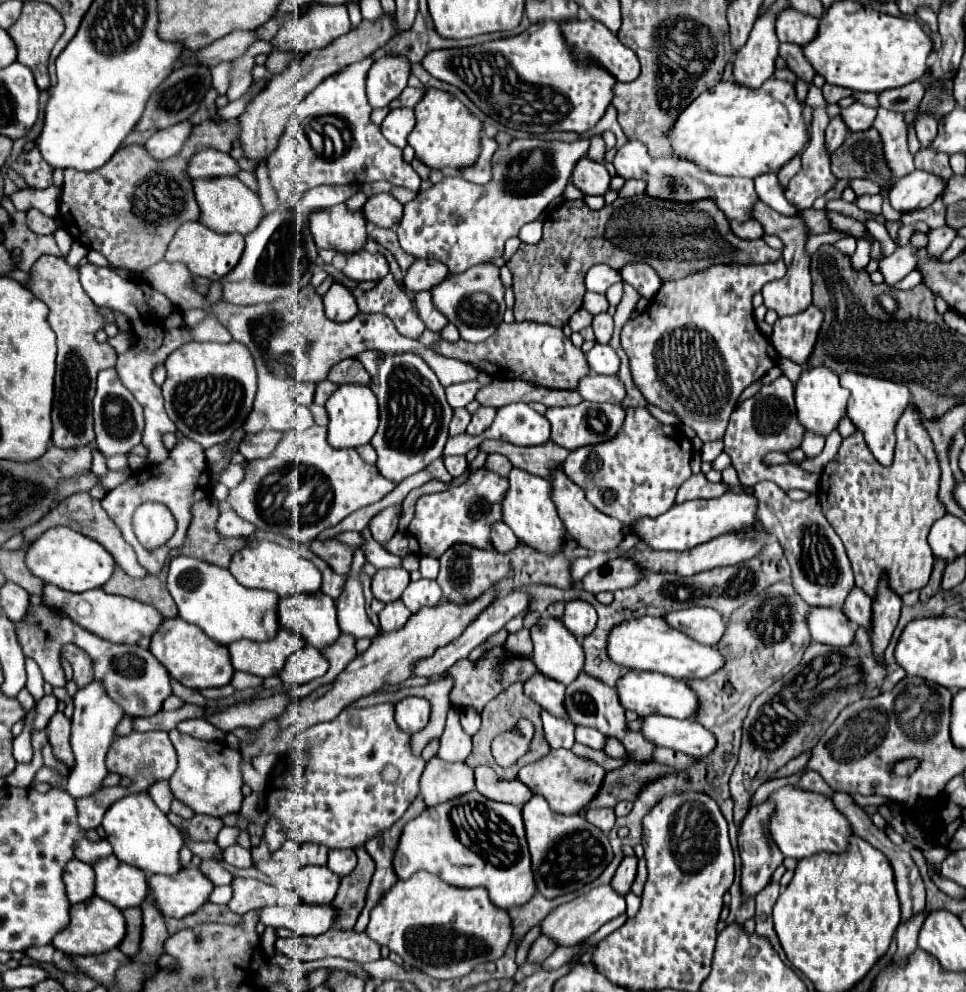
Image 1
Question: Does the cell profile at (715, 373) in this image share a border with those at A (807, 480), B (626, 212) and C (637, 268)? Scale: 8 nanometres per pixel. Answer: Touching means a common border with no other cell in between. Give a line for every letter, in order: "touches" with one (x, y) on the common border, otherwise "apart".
A: touches (728, 421)
B: touches (722, 264)
C: touches (658, 290)

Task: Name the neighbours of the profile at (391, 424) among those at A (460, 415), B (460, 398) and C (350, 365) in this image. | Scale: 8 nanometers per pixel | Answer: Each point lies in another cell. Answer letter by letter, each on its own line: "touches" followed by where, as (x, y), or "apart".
A: touches (449, 422)
B: touches (446, 399)
C: touches (365, 369)

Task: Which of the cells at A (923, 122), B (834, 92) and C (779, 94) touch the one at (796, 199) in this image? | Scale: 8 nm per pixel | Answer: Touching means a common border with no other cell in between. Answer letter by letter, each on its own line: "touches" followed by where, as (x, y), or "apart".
A: apart
B: touches (823, 97)
C: touches (809, 135)

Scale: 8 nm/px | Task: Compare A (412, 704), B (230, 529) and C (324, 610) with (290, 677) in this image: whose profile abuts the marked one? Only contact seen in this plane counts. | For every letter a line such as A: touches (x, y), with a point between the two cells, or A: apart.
A: apart
B: apart
C: touches (313, 647)

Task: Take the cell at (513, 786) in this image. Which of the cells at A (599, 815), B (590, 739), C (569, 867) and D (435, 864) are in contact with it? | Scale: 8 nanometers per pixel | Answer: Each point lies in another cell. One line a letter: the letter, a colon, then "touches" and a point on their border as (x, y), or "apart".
A: apart
B: apart
C: touches (528, 801)
D: touches (497, 800)

